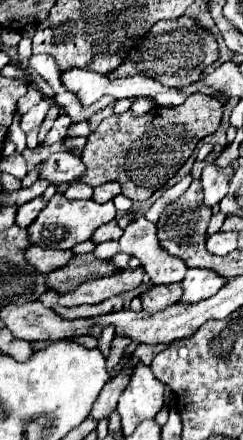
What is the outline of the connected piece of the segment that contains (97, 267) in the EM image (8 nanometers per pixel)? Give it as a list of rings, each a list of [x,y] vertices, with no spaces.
[[[94,253],[86,255],[76,255],[66,267],[48,273],[48,287],[54,289],[56,293],[66,293],[82,285],[84,281],[98,279],[98,277],[108,277],[120,271],[110,259],[98,259]]]

